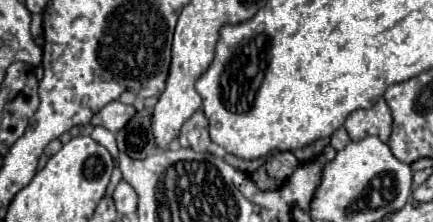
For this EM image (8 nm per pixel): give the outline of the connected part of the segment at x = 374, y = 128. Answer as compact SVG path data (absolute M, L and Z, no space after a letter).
M380 98L368 110L356 110L346 118L346 132L352 140L362 140L366 136L378 136L382 142L390 138L392 132L392 112L384 98Z

